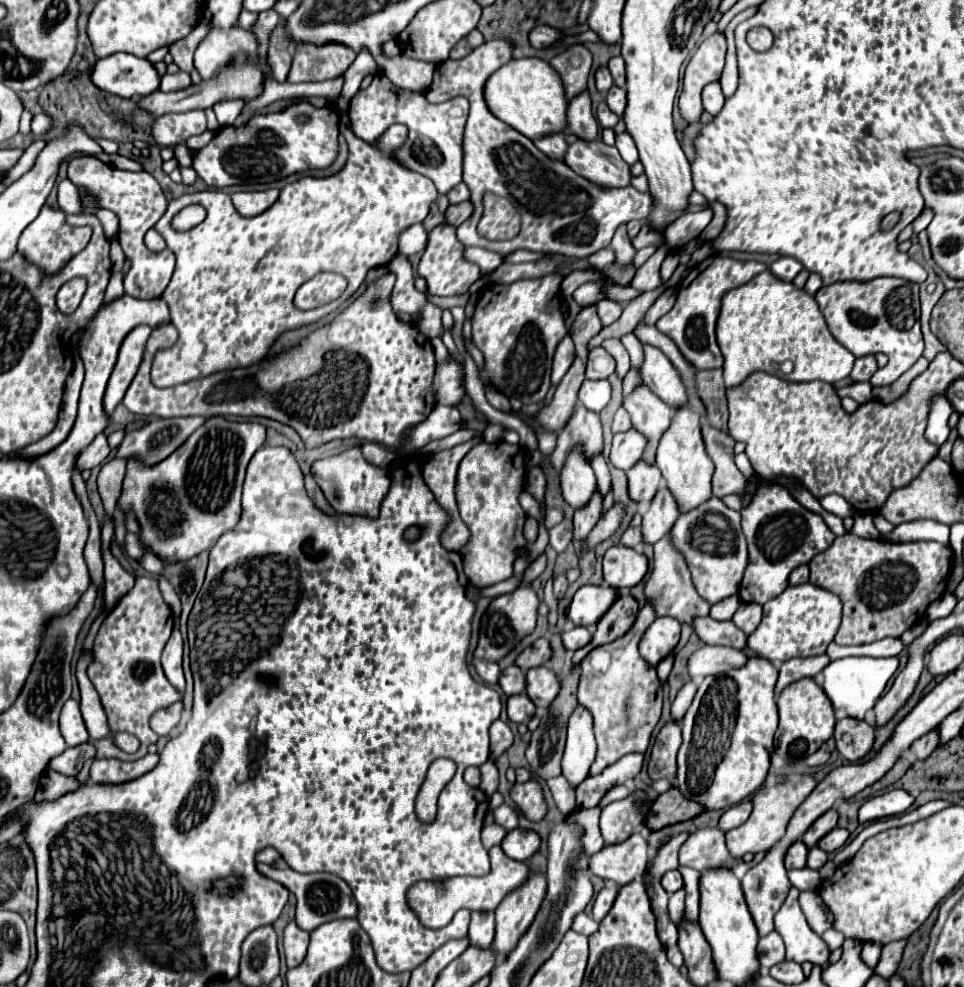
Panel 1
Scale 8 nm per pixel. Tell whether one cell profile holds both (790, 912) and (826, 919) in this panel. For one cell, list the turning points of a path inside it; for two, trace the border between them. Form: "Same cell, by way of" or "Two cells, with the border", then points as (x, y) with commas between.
Two cells, with the border (800, 891), (800, 908), (810, 928), (819, 935), (822, 935)

